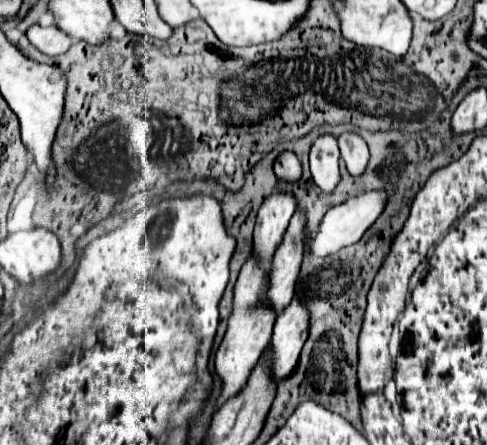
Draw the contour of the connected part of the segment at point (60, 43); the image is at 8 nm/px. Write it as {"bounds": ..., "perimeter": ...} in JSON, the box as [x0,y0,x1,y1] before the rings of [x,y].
{"bounds":[28,26,72,56],"perimeter":[[[32,26],[28,30],[28,40],[44,54],[58,56],[70,50],[72,40],[58,26]]]}

